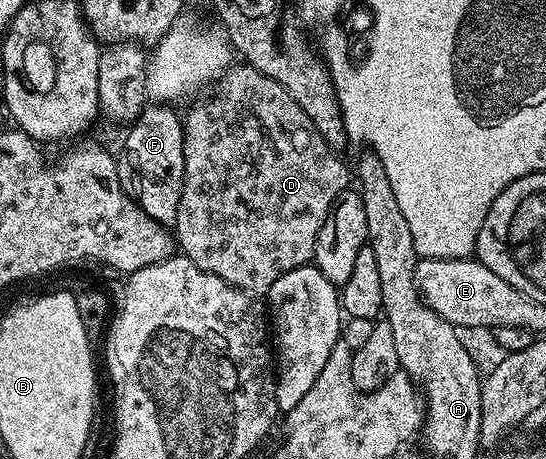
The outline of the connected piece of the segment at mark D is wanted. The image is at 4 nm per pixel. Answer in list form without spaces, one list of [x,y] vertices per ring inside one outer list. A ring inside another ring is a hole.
[[[246,65],[228,66],[222,75],[218,76],[215,92],[204,103],[199,103],[183,119],[183,148],[185,149],[185,177],[183,178],[183,192],[179,202],[179,216],[173,224],[173,234],[178,250],[197,269],[205,273],[213,273],[221,277],[229,285],[239,287],[248,293],[265,293],[285,273],[289,273],[298,267],[308,266],[315,258],[315,246],[317,245],[317,233],[321,225],[325,225],[327,214],[335,206],[335,198],[348,186],[347,171],[343,163],[338,159],[336,152],[321,137],[321,133],[309,121],[305,109],[293,101],[293,97],[273,77],[261,73],[256,67]]]

